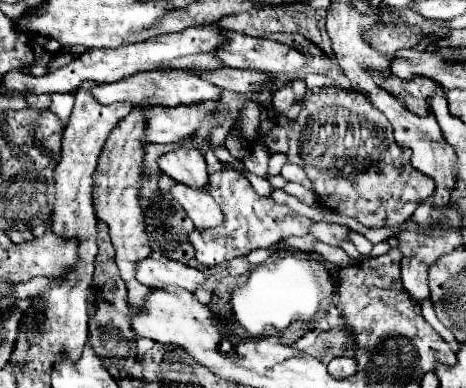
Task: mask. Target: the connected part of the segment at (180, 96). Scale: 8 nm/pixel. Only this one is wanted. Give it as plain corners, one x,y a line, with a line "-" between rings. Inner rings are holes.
158,69
158,71
142,71
124,77
122,81
114,81
108,85
96,85
90,89
92,97
102,103
118,103
118,101
130,101
134,107
136,105
192,105
200,101
218,101
220,99
220,89
216,85
210,85
208,81
200,79
194,71
182,71
182,69

